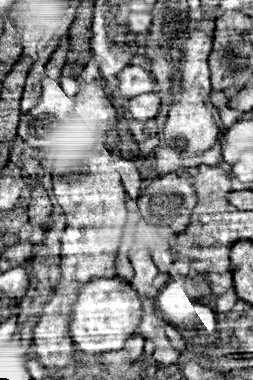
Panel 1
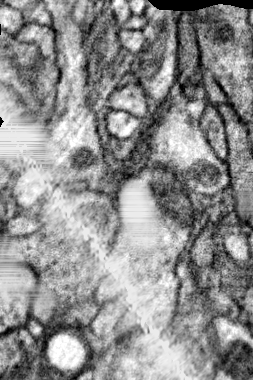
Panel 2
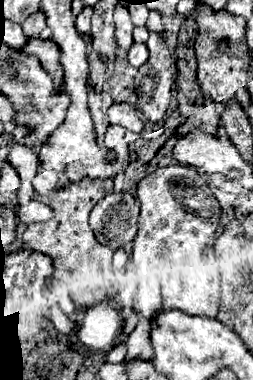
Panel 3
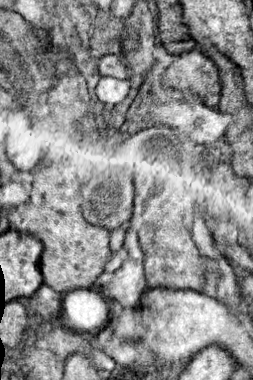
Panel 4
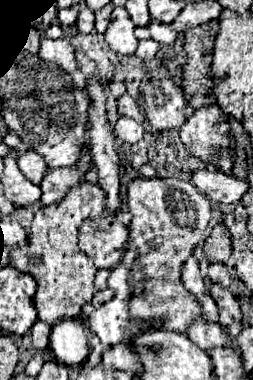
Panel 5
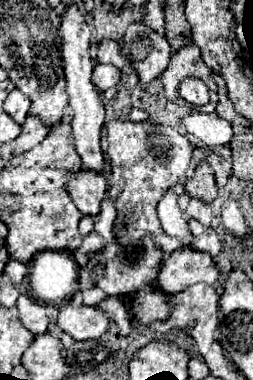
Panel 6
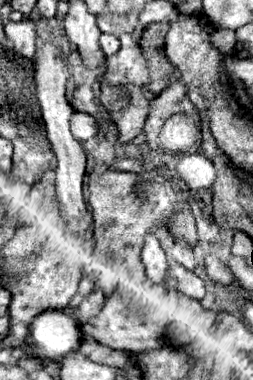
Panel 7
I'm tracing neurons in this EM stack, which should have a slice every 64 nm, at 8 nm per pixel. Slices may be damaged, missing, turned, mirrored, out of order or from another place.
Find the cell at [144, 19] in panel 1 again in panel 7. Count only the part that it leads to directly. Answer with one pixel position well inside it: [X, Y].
[110, 45]

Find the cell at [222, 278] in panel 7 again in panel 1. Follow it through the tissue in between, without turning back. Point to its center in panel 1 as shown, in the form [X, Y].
[9, 186]

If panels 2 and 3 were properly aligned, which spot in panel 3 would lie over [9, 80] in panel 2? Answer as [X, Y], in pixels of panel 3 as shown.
[9, 90]

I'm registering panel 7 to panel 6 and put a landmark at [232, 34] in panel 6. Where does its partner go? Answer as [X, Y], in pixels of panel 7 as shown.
[220, 67]

